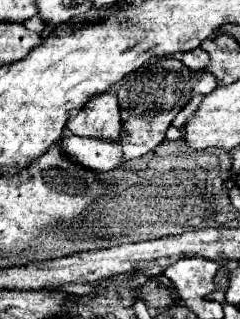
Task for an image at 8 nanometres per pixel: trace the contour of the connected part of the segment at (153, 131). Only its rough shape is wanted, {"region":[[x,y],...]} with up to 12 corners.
{"region":[[171,57],[117,91],[125,161],[165,139],[199,77]]}

